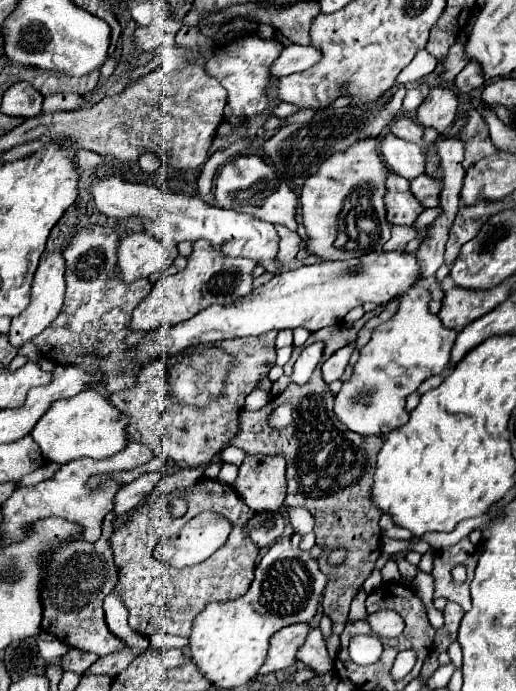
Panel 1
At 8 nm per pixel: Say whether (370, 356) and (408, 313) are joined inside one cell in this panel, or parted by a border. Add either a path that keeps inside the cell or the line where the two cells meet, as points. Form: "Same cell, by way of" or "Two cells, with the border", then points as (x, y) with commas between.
Same cell, by way of (371, 358)

